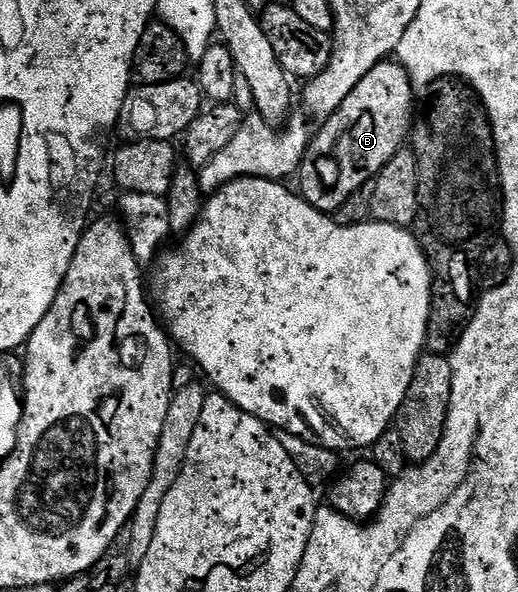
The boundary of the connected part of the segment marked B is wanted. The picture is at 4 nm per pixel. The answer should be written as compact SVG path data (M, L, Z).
M384 62L373 66L357 86L341 102L341 106L332 116L322 121L320 132L316 131L311 137L310 144L307 145L307 152L303 155L303 162L299 165L297 173L298 191L308 204L313 205L318 212L334 214L362 184L374 181L379 172L404 147L409 133L413 128L411 120L411 107L415 104L416 89L413 87L409 74L397 62Z

